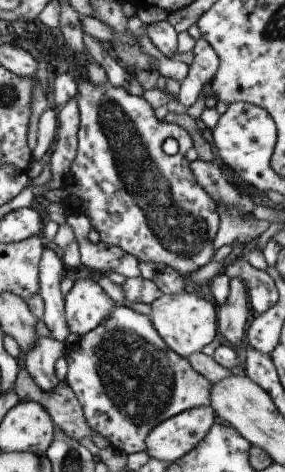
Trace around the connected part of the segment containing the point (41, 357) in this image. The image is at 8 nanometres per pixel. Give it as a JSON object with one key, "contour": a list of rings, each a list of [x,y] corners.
{"contour":[[[38,336],[38,342],[30,352],[24,354],[21,358],[21,366],[33,376],[34,382],[40,386],[40,390],[50,390],[54,388],[59,379],[54,373],[54,364],[58,358],[65,356],[67,349],[65,342],[58,342],[47,336]]]}

